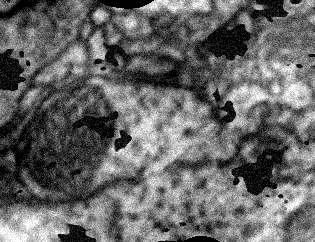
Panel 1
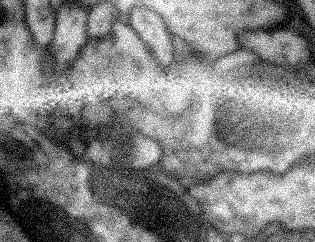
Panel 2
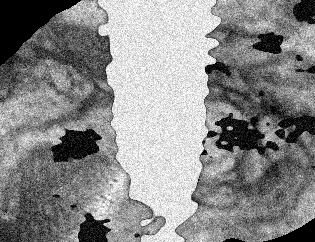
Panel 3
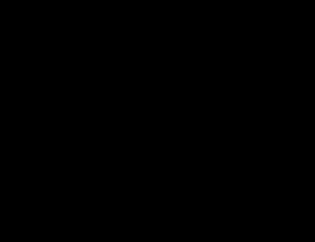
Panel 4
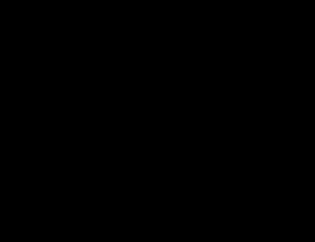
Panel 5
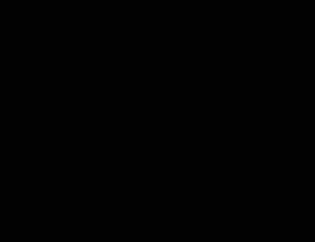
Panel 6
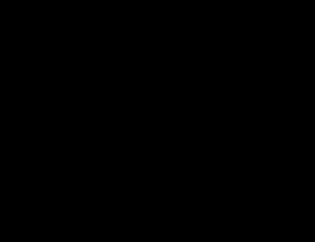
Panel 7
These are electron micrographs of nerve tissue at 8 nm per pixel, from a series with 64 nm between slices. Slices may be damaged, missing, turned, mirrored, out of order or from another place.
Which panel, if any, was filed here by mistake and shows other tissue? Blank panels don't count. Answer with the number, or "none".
1

